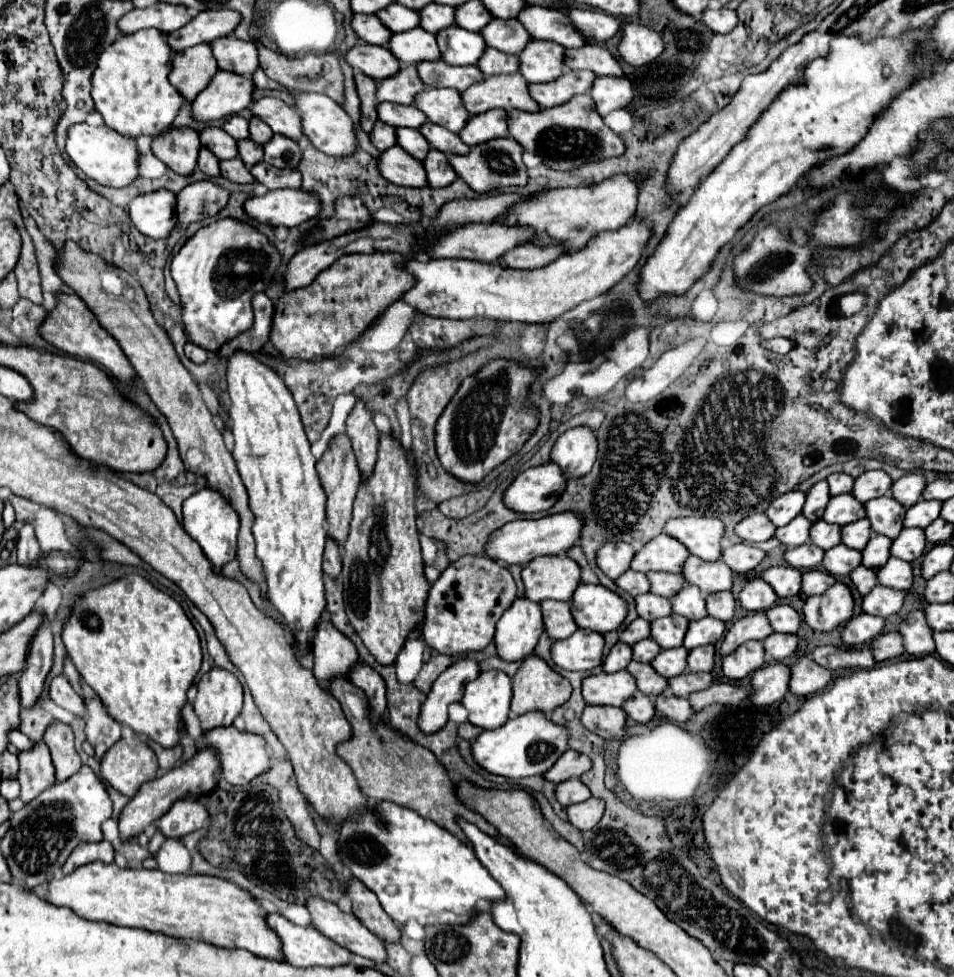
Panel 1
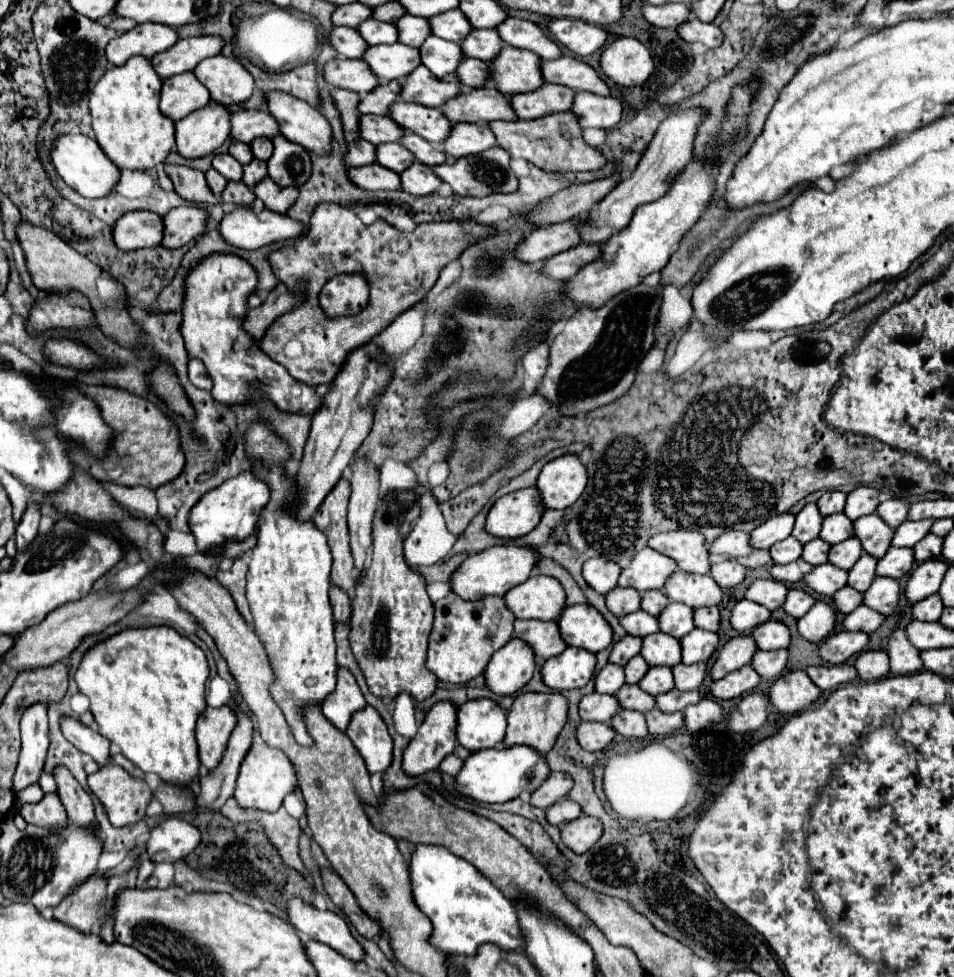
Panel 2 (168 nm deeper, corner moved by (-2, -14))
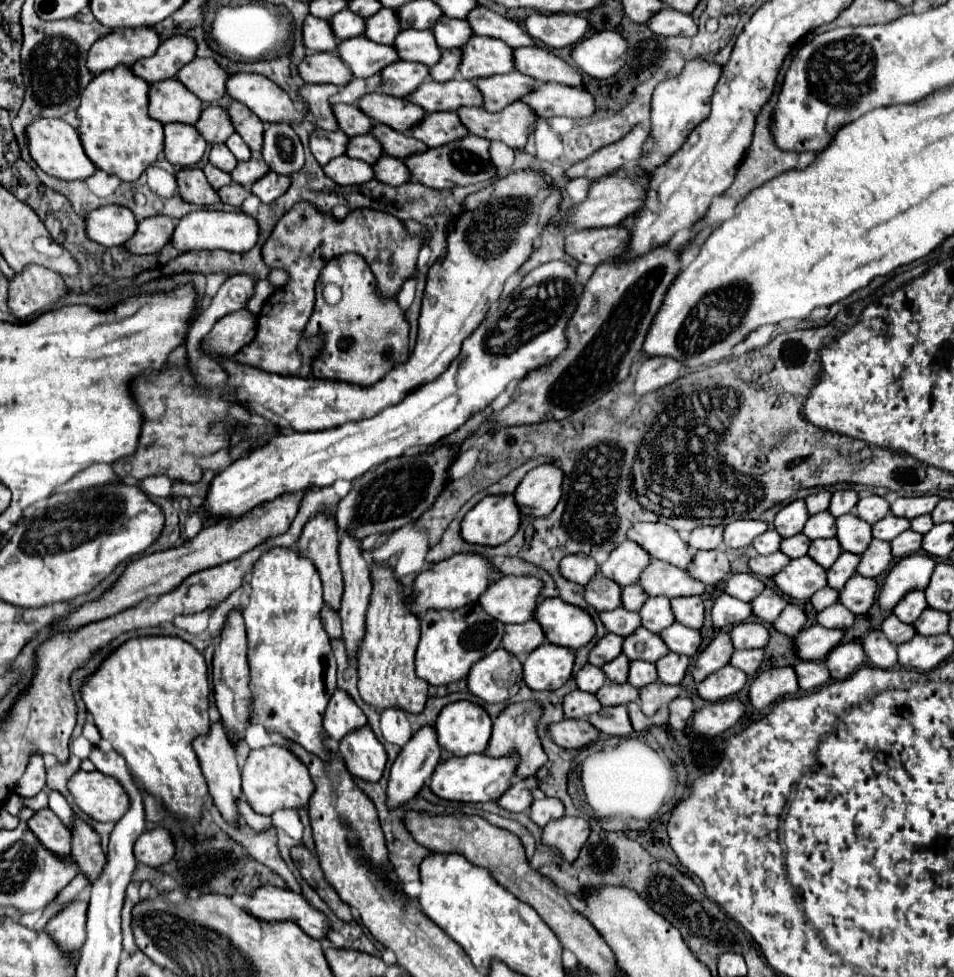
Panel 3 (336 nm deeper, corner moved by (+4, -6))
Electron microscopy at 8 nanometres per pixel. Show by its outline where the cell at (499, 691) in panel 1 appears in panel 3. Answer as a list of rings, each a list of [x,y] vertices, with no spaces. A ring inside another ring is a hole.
[[[458,700],[442,708],[436,734],[440,746],[454,756],[484,752],[492,734],[492,718],[482,706]]]

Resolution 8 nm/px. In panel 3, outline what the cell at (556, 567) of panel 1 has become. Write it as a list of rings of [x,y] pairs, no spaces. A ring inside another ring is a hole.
[[[502,576],[478,602],[496,620],[504,624],[522,624],[534,618],[542,588],[544,582],[536,576]]]

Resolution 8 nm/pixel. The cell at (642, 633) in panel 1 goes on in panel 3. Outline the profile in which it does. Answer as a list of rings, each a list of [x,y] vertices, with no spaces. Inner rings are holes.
[[[606,634],[604,638],[598,640],[598,644],[592,648],[590,652],[590,664],[594,666],[604,666],[608,662],[612,662],[618,654],[622,654],[622,644],[624,638],[618,634]]]

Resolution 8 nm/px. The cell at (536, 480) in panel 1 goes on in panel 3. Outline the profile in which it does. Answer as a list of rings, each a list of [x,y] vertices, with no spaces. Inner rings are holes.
[[[512,494],[484,496],[462,520],[462,536],[468,542],[498,546],[520,528],[520,508]]]

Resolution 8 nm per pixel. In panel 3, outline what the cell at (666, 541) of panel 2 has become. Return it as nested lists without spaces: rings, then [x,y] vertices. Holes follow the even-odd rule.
[[[638,522],[630,528],[628,538],[646,548],[652,558],[666,560],[678,568],[686,568],[694,558],[690,546],[678,536],[678,532],[662,522]]]

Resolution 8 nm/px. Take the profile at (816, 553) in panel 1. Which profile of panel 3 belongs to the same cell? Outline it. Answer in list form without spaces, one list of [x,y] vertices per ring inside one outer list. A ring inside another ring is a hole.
[[[774,552],[770,556],[752,556],[748,566],[750,570],[760,576],[760,578],[772,578],[776,572],[780,572],[782,568],[786,568],[790,562],[790,558],[782,552]]]

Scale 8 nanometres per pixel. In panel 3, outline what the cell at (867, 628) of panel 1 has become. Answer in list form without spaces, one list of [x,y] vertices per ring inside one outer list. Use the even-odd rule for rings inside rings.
[[[814,624],[806,630],[802,630],[794,644],[796,644],[796,654],[802,660],[824,660],[834,646],[838,646],[844,638],[844,630],[828,630],[820,624]]]

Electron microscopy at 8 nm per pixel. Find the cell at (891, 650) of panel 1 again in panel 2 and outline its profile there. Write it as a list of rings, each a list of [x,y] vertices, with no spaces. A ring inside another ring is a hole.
[[[884,650],[862,652],[856,658],[854,668],[856,668],[860,680],[864,680],[864,682],[878,680],[878,678],[882,678],[882,676],[888,674],[888,654]]]

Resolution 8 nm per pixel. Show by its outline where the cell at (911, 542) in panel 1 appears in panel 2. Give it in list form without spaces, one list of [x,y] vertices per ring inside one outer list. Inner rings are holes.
[[[888,548],[886,556],[878,560],[876,576],[886,578],[902,578],[914,566],[914,552],[912,548]]]

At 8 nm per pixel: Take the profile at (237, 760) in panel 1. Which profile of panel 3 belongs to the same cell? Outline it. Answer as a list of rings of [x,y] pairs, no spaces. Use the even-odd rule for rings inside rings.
[[[278,744],[250,750],[246,764],[242,766],[242,796],[254,812],[270,816],[282,808],[306,808],[308,798],[314,792],[314,782],[308,768],[288,750]]]

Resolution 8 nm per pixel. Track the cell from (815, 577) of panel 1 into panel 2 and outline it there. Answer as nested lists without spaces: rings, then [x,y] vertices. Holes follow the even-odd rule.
[[[790,590],[788,596],[786,596],[786,600],[784,600],[784,604],[782,604],[782,610],[788,616],[792,616],[792,618],[798,620],[798,618],[802,618],[812,608],[814,602],[816,600],[808,592],[804,592],[804,590]]]

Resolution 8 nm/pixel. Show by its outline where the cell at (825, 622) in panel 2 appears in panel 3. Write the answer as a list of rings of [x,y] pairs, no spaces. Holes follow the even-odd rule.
[[[788,604],[784,612],[778,616],[778,620],[774,622],[774,628],[786,636],[796,636],[804,624],[806,624],[804,608],[798,604]]]

